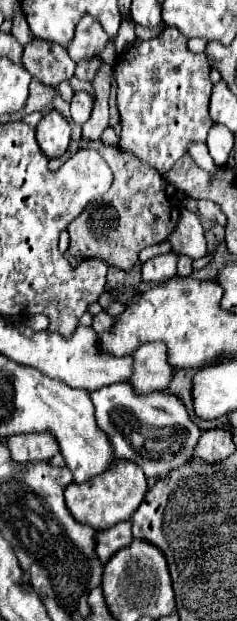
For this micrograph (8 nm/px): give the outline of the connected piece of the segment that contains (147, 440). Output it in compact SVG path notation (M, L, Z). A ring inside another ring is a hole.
M122 382L92 390L90 398L96 408L98 426L110 434L110 442L114 442L114 452L118 458L142 466L148 478L162 478L170 470L192 460L200 430L190 420L184 404L174 400L170 394L134 394L130 384Z

